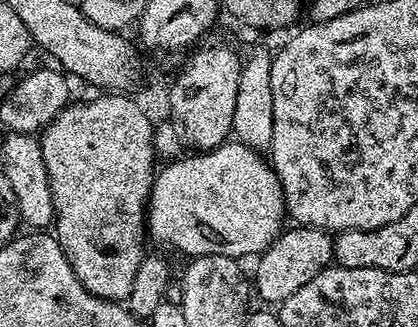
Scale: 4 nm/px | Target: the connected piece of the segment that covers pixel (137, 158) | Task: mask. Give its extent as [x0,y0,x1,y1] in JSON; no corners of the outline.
[38,92,158,303]

